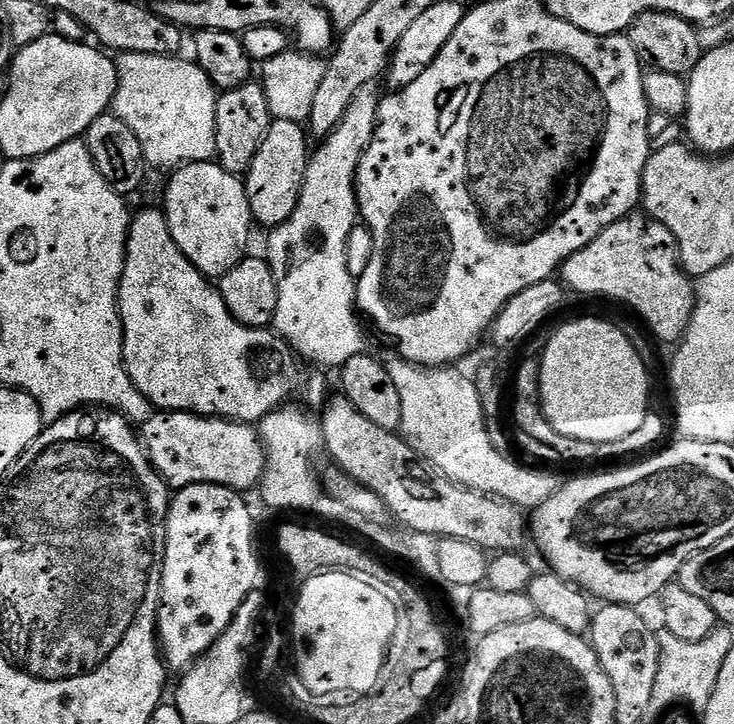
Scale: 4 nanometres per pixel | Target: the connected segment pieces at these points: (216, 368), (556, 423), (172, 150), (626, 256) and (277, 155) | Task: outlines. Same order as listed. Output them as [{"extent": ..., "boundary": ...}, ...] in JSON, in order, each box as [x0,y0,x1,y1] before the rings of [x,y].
[{"extent":[118,207,302,425],"boundary":[[[159,207],[144,208],[137,216],[135,213],[131,217],[128,225],[128,257],[120,279],[118,303],[120,305],[120,321],[124,327],[124,365],[134,386],[152,403],[153,409],[166,412],[194,412],[198,416],[218,416],[225,420],[238,420],[242,424],[255,425],[263,416],[281,407],[287,401],[284,399],[296,388],[295,376],[299,374],[302,364],[292,347],[280,337],[279,332],[271,327],[251,328],[232,317],[219,287],[209,277],[202,275],[190,262],[190,258],[186,258],[186,254],[182,254],[182,250],[178,250],[168,229],[168,220]]]},{"extent":[540,320,650,444],"boundary":[[[576,320],[573,324],[564,324],[552,336],[552,341],[544,348],[544,356],[540,360],[540,405],[544,407],[546,418],[558,434],[569,436],[575,440],[585,440],[595,444],[605,444],[606,442],[618,442],[626,438],[626,434],[634,434],[638,426],[649,414],[650,405],[648,405],[648,368],[644,365],[644,360],[640,357],[638,349],[632,345],[632,340],[620,328],[615,328],[608,320]]]},{"extent":[112,53,218,170],"boundary":[[[119,53],[116,62],[116,96],[112,100],[114,114],[134,130],[138,142],[142,142],[145,165],[175,170],[182,164],[197,164],[206,158],[204,148],[214,144],[216,123],[216,101],[218,89],[203,72],[199,64],[191,59],[180,60],[179,55],[155,56],[154,54]]]},{"extent":[558,214,696,346],"boundary":[[[647,214],[627,216],[602,230],[590,246],[562,265],[558,276],[569,293],[605,296],[629,304],[648,323],[649,330],[669,346],[684,336],[696,305],[696,284],[678,263],[674,234]]]},{"extent":[243,119,310,230],"boundary":[[[273,119],[266,138],[262,138],[262,146],[258,146],[258,154],[254,154],[254,162],[243,181],[252,219],[259,227],[261,224],[264,230],[278,227],[290,218],[290,214],[294,214],[310,159],[308,144],[310,145],[310,136],[305,125],[289,120]]]}]

